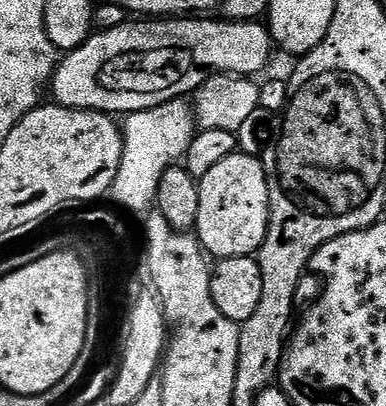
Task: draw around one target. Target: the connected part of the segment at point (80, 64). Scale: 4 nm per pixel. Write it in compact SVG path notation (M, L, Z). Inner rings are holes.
M137 18L115 30L94 31L83 46L64 53L51 81L52 99L63 108L85 108L88 112L128 114L142 112L196 93L209 77L218 74L256 77L269 64L275 45L264 23L251 20L205 20L209 18Z

